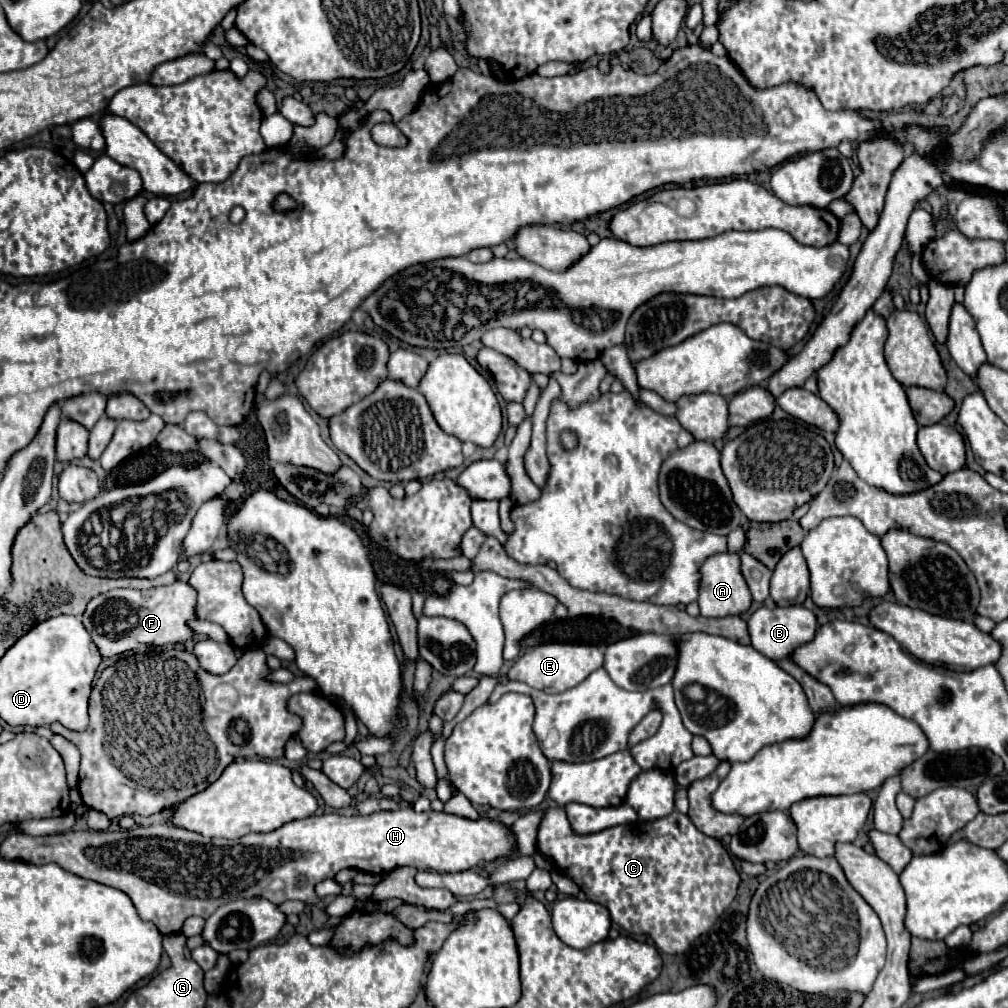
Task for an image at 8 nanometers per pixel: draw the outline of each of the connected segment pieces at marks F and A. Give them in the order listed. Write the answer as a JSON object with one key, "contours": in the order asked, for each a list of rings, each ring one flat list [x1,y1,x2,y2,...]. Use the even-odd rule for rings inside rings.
{"contours":[[[183,580,149,590,119,588,95,596,83,614,83,624,103,656,117,656,139,648,139,644,163,646,191,640,195,632,189,630,189,622,197,620,195,604,197,590]],[[715,554,711,558,707,558,701,566,701,586,699,586,699,608,701,608,701,616,705,618,723,618,723,616,739,616,743,612,749,610,751,606,751,592,741,576,739,570,739,554]]]}

